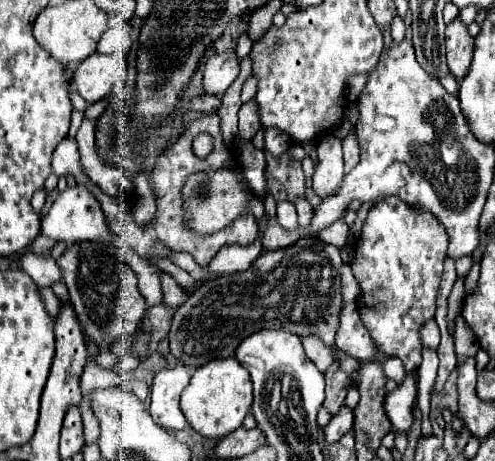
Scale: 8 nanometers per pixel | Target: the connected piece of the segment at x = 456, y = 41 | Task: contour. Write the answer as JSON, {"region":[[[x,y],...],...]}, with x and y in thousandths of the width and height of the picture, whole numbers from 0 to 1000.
{"region":[[[929,41],[913,46],[901,59],[901,132],[905,154],[921,167],[929,180],[954,137],[954,111],[958,111],[958,85],[945,76],[945,63],[929,50]]]}

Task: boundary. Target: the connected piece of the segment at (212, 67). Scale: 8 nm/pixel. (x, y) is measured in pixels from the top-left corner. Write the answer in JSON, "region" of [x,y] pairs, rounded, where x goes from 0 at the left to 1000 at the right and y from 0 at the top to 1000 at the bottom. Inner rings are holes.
{"region":[[[440,115],[432,124],[420,124],[412,141],[412,193],[424,206],[453,202],[465,180],[481,167],[485,137],[477,115]]]}

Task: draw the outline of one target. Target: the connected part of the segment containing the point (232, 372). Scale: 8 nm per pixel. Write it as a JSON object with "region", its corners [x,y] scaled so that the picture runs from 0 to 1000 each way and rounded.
{"region":[[[448,779],[416,787],[384,822],[384,835],[372,844],[364,866],[364,887],[376,900],[380,918],[408,948],[457,948],[493,918],[497,896],[509,879],[509,831],[497,800],[473,779]]]}

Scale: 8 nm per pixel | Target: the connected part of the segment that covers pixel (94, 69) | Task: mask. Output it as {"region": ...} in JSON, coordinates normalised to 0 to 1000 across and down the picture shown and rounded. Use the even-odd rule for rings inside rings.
{"region":[[[190,115],[158,141],[145,180],[154,197],[186,228],[210,215],[230,180],[251,176],[255,158],[259,158],[255,119]]]}

